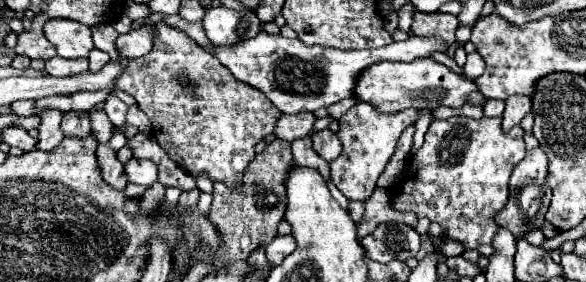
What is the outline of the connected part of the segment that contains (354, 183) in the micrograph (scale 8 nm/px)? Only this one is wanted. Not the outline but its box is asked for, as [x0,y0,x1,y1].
[331,100,417,202]

